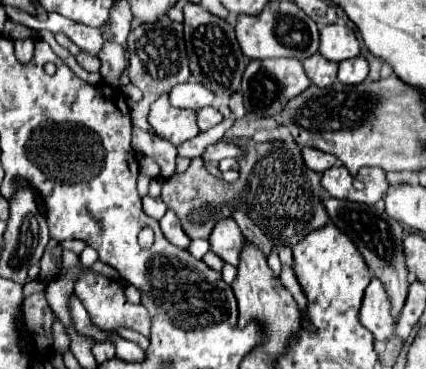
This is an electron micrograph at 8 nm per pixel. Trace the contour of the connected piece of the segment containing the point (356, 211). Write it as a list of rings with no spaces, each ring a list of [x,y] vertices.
[[[326,197],[324,205],[326,205],[326,211],[328,211],[332,223],[338,229],[342,229],[356,243],[358,251],[366,259],[366,265],[370,267],[370,271],[374,271],[374,277],[378,277],[384,283],[384,289],[386,289],[388,299],[392,303],[392,317],[398,317],[404,303],[406,303],[408,287],[410,287],[406,255],[404,255],[404,247],[402,247],[402,241],[404,241],[402,225],[396,219],[392,219],[388,213],[376,211],[370,205],[340,201],[334,197]]]

